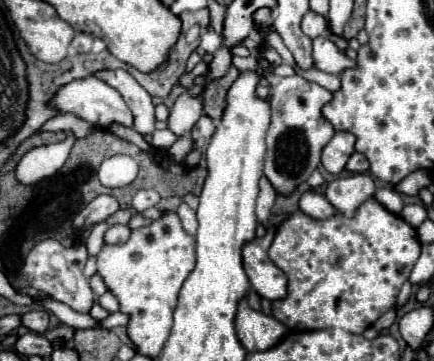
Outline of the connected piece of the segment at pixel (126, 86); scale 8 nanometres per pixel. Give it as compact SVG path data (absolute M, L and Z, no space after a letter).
M101 69L95 73L97 79L105 81L107 85L111 85L113 89L117 89L121 93L121 97L125 99L127 107L133 111L135 115L135 123L133 129L141 135L149 135L155 131L155 117L153 117L153 101L151 95L135 81L135 77L131 77L125 69Z

